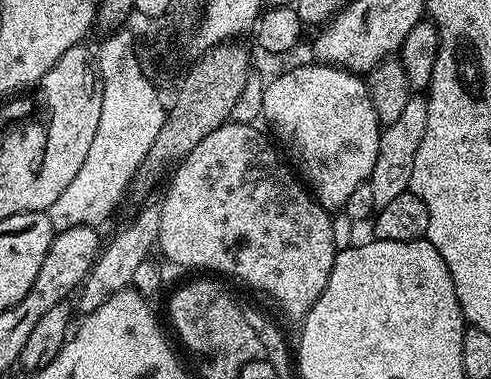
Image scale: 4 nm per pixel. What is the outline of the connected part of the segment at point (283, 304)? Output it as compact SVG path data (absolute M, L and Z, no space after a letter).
M229 122L218 126L218 130L206 134L206 138L202 138L202 142L198 142L198 146L194 146L194 150L190 150L190 154L186 154L186 158L175 165L168 193L158 206L158 252L180 268L205 268L208 274L221 272L224 276L233 276L265 292L270 299L276 300L277 306L290 319L300 322L314 302L318 302L322 290L326 290L326 282L330 282L330 270L337 254L333 217L329 209L312 197L312 193L282 159L273 141L267 135L264 137L258 128L255 123Z

